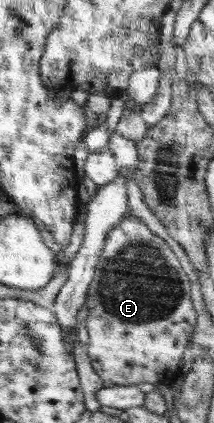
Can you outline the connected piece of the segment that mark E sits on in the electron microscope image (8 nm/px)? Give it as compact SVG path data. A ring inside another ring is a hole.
M131 214L121 219L105 239L104 248L94 277L89 284L86 327L89 343L86 347L93 370L99 378L112 385L138 385L141 382L171 385L179 376L187 342L197 324L197 314L191 302L191 282L181 270L177 256L165 244L165 240Z

